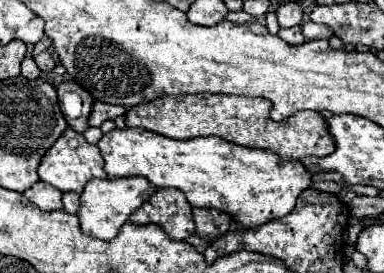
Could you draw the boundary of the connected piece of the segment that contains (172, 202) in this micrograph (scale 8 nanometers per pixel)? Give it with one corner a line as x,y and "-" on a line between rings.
159,189
149,203
137,209
129,221
133,225
149,225
155,223
165,229
171,239
185,241
195,233
193,209
187,203
185,195
177,189

